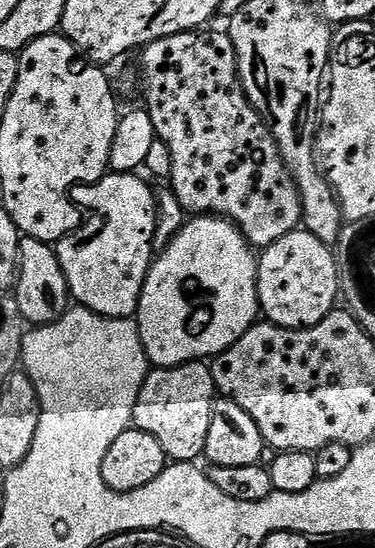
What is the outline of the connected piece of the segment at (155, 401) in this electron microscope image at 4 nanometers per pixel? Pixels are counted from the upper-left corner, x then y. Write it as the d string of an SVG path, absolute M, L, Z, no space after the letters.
M207 363L179 364L173 368L153 367L140 387L136 405L132 411L132 424L141 428L146 434L154 434L162 442L169 461L196 462L204 455L206 438L210 434L210 418L214 418L214 406L218 399L216 383L212 377L211 367Z

